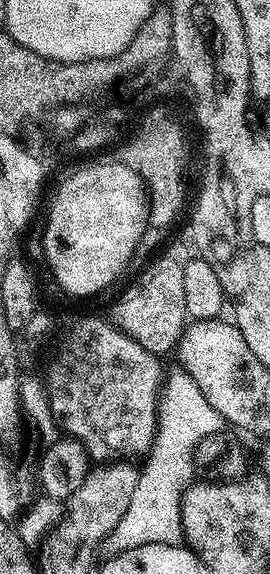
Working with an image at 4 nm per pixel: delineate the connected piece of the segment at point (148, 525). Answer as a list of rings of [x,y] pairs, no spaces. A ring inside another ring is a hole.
[[[168,369],[157,394],[155,439],[145,455],[147,463],[142,463],[137,488],[133,488],[133,500],[129,500],[125,516],[121,516],[121,520],[117,520],[117,528],[107,534],[105,547],[108,555],[120,554],[141,544],[177,546],[183,542],[181,502],[197,474],[195,446],[205,436],[216,434],[225,426],[224,418],[209,404],[193,376],[185,369]]]

